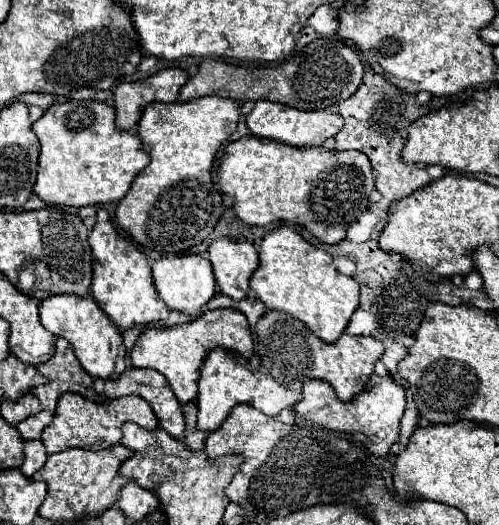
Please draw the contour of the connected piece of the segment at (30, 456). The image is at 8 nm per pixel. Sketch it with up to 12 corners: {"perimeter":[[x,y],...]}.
{"perimeter":[[42,440],[24,442],[20,470],[30,478],[44,466]]}

